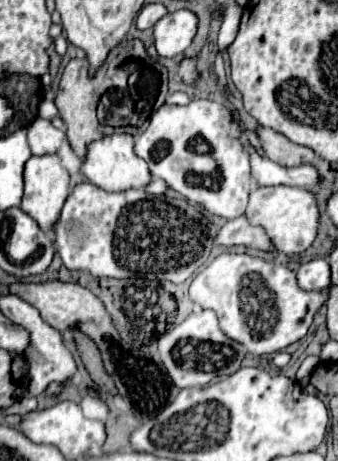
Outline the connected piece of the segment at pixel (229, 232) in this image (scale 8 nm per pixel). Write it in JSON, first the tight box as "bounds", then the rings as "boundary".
{"bounds":[218,215,276,253],"boundary":[[[246,215],[228,221],[226,225],[220,227],[218,233],[218,245],[244,245],[244,247],[252,247],[252,249],[260,249],[266,253],[276,251],[272,239],[268,237],[268,233],[262,227],[254,227]]]}

